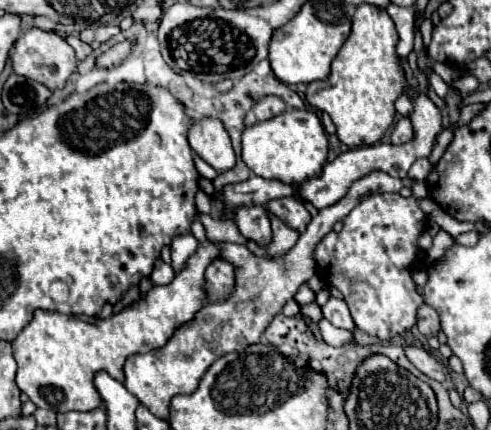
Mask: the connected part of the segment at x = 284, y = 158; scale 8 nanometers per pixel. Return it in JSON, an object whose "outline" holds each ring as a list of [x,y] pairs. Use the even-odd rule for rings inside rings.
{"outline":[[[286,111],[266,123],[246,127],[242,135],[242,161],[264,179],[276,179],[288,185],[318,177],[328,157],[326,131],[312,111]]]}

